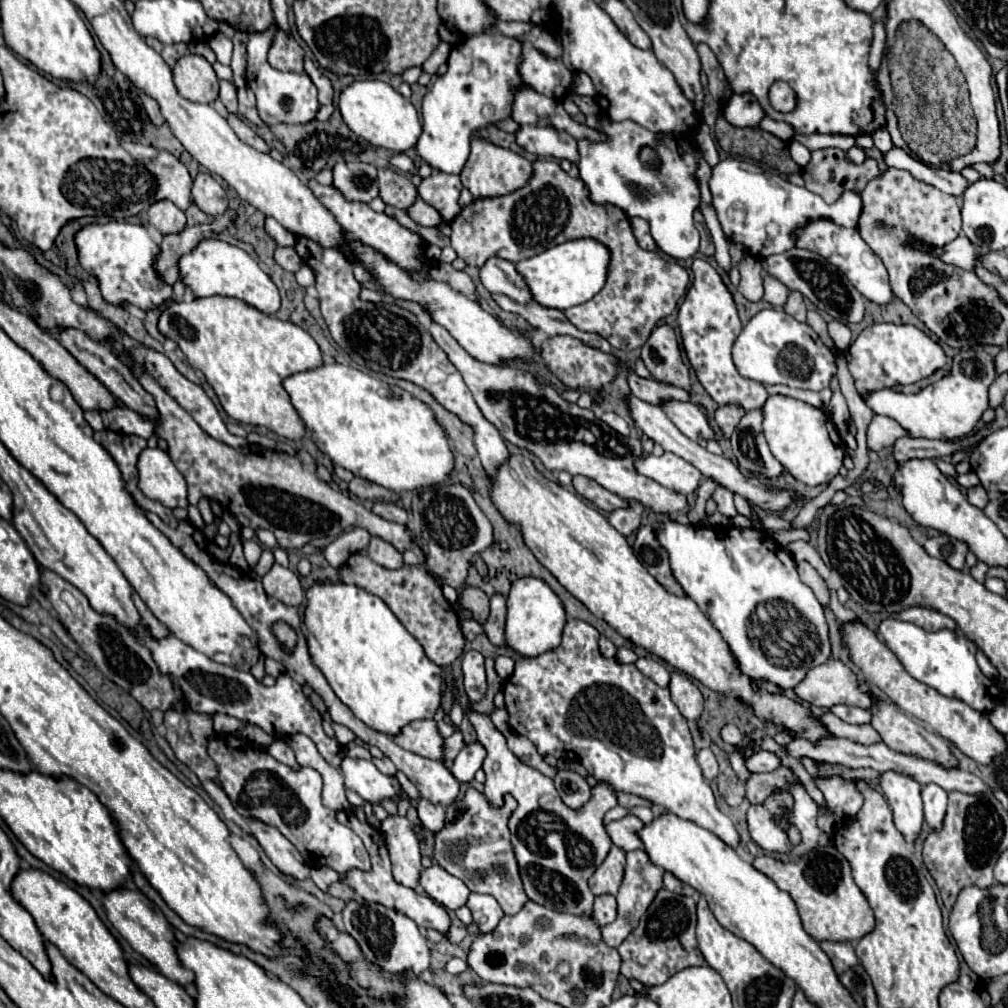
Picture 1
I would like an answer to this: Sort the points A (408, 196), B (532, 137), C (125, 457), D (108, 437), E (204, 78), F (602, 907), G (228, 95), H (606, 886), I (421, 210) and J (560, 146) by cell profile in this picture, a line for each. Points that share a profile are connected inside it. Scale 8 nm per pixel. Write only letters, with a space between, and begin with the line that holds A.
A
B J
C D
E
F
G
H
I

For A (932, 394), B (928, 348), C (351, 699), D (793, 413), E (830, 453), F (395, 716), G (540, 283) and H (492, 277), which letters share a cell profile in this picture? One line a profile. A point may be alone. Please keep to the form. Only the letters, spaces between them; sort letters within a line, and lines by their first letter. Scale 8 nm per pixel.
A
B
C F
D E
G
H

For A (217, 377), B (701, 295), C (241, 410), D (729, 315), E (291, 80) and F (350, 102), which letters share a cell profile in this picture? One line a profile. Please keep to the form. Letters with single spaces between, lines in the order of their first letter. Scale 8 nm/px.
A C
B D
E
F

